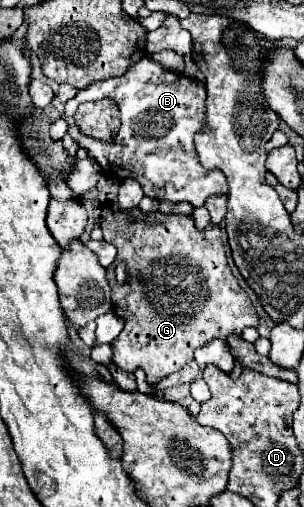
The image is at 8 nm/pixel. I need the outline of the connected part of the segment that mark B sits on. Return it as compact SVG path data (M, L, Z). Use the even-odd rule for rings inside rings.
M143 58L133 64L123 76L95 82L79 90L65 104L63 112L69 124L69 136L87 148L89 158L93 158L105 176L125 180L133 178L141 184L145 196L153 200L165 200L171 204L189 202L195 208L203 206L209 196L227 194L227 180L221 170L205 170L199 162L193 136L201 130L205 120L205 84L185 74L165 70L159 62ZM111 98L121 108L121 130L113 144L89 138L77 130L73 124L75 108L87 100Z

